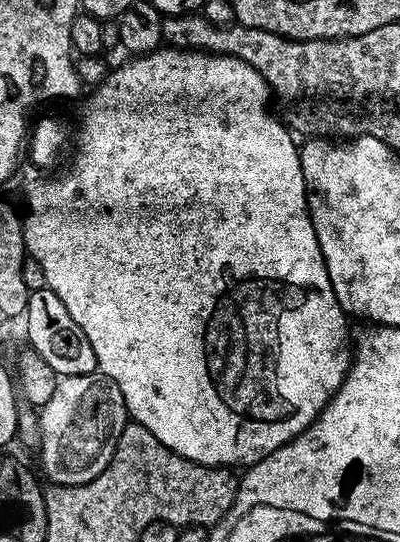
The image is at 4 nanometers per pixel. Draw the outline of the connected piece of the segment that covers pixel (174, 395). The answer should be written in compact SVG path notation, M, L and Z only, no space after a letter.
M169 45L153 50L149 54L139 54L130 60L132 60L131 63L126 63L123 67L116 68L115 71L113 68L109 72L106 82L93 88L91 95L94 96L91 97L90 104L86 107L86 116L82 119L82 132L78 135L78 152L74 155L74 164L71 165L70 172L63 179L50 179L47 183L40 184L31 193L30 208L24 211L22 224L21 240L24 244L24 251L29 258L40 261L40 268L43 269L46 278L46 287L54 291L56 297L60 297L60 301L64 301L64 309L68 309L72 321L76 321L76 325L80 325L80 329L84 329L85 336L92 345L93 353L96 354L98 371L118 384L121 396L124 397L127 414L133 422L146 427L160 443L193 463L207 467L235 467L234 465L251 467L284 444L290 443L315 422L327 403L342 387L352 362L350 328L348 329L346 323L348 316L339 305L335 290L332 289L319 239L316 237L315 227L312 225L306 206L306 182L298 156L300 147L297 142L294 144L289 129L270 112L272 92L264 81L264 77L260 77L260 73L256 73L256 69L252 69L252 65L231 55L211 55L204 51L191 51Z

